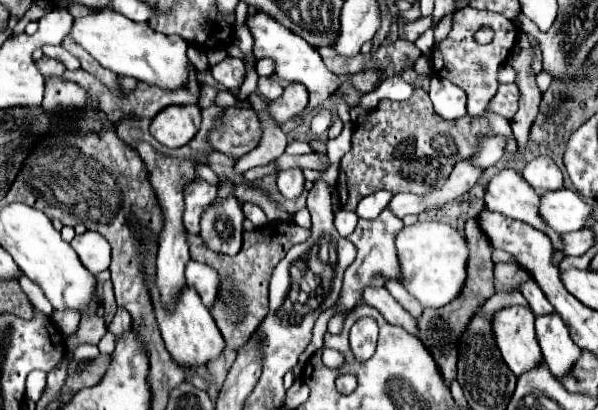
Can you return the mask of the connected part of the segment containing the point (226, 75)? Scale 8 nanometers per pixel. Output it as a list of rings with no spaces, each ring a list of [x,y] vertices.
[[[225,57],[221,63],[211,67],[211,73],[225,89],[239,89],[245,79],[245,63],[237,57]]]

